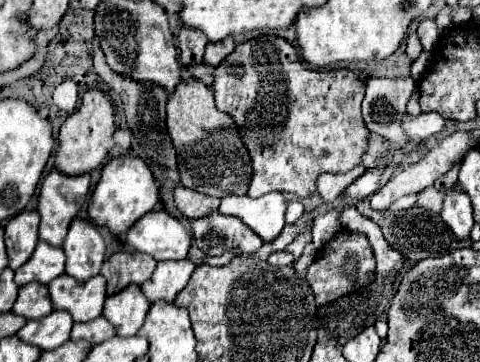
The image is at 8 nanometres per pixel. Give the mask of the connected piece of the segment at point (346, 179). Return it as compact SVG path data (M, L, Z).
M358 164L356 168L342 172L342 174L322 174L318 178L318 192L320 192L322 200L334 202L346 190L346 186L350 186L358 176L362 176L362 172L366 172L366 168L362 164Z

